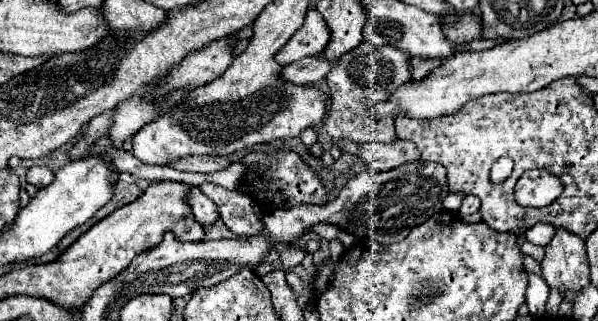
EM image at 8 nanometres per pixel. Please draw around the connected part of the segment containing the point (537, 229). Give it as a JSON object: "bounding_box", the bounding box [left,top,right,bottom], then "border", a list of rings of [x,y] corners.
{"bounding_box":[525,224,555,246],"border":[[[535,224],[525,234],[527,240],[531,240],[533,244],[539,244],[539,246],[547,246],[547,242],[551,242],[553,236],[555,236],[555,228],[549,226],[549,224]]]}

